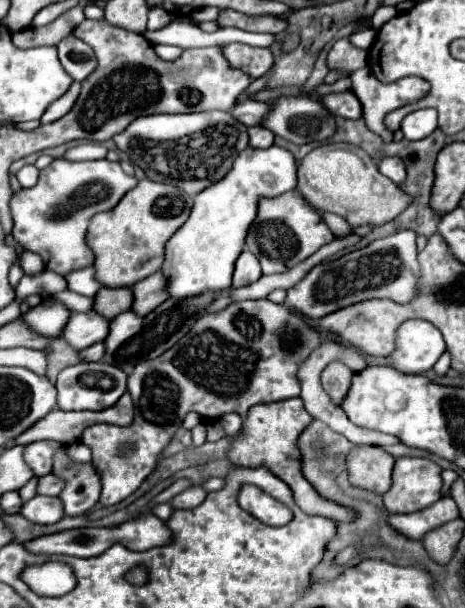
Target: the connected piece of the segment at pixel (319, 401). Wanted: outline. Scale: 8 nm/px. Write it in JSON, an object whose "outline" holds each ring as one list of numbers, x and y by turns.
{"outline":[[325,342,319,348,314,350,304,364,300,366,297,373,301,385,300,398,303,401,306,411,309,411,309,415,311,415,313,419,321,419,321,421,325,421,333,431,345,435,353,445,379,445,379,447,385,447,385,445,395,445,395,443,399,443,399,439,395,439,393,435,383,435,383,433,379,433,379,431,361,429,361,427,353,425,353,423,349,421,349,417,345,415,345,411,343,411,341,407,335,407,335,405,329,401,329,397,321,385,320,376,325,364,329,364,334,360,341,360,349,366,353,372,362,371,367,365,366,356,354,347,348,345]]}

